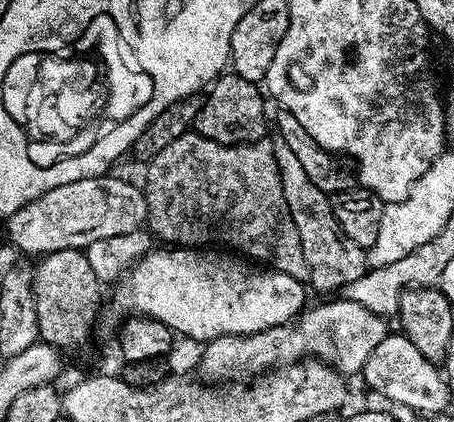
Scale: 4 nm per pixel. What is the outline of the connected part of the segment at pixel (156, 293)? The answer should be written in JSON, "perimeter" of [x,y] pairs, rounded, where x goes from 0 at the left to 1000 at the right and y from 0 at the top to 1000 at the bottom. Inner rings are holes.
{"perimeter":[[[381,583],[363,595],[372,597],[328,595],[267,654],[249,713],[242,720],[238,713],[236,739],[240,730],[244,746],[264,754],[328,749],[366,768],[385,791],[401,787],[425,806],[458,810],[487,794],[533,796],[639,765],[667,735],[674,675],[639,652],[548,623],[537,609],[496,592],[478,600],[434,583]]]}

